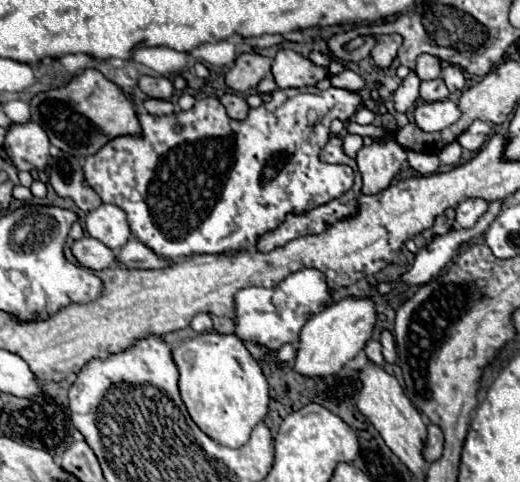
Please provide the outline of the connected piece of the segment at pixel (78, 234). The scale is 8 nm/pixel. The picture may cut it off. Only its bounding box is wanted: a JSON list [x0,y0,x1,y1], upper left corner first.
[63,224,85,264]

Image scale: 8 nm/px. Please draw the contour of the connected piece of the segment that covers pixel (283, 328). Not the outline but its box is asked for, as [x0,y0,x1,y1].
[235,268,331,350]

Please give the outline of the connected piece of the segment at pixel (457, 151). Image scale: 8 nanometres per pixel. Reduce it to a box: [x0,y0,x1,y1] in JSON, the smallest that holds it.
[439,142,461,166]

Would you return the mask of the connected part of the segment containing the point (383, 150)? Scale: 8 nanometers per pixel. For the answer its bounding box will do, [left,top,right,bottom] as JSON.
[355,136,407,194]

